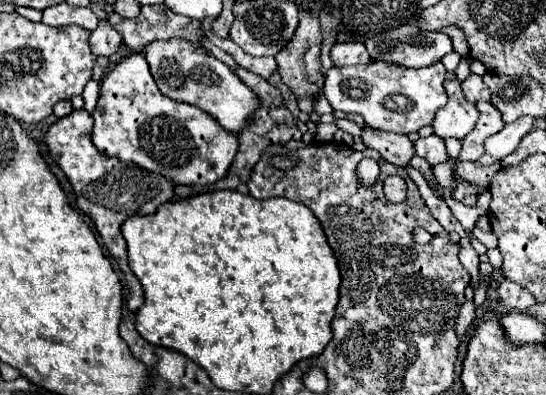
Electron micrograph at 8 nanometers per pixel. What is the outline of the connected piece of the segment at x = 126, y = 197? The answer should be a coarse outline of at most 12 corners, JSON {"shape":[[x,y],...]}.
{"shape":[[74,109],[44,139],[130,287],[120,225],[154,213],[174,183],[106,157],[90,141],[92,115]]}

